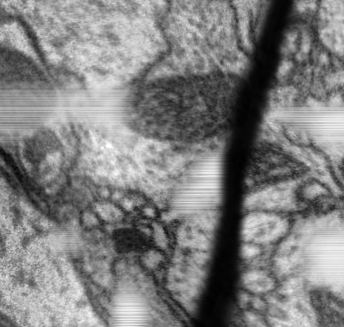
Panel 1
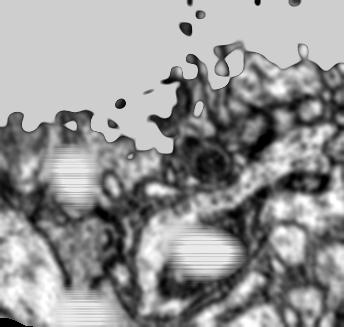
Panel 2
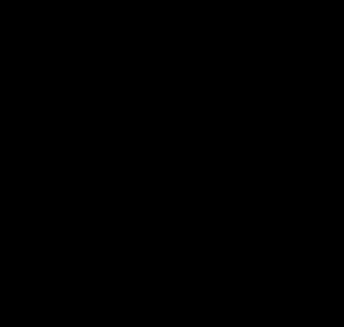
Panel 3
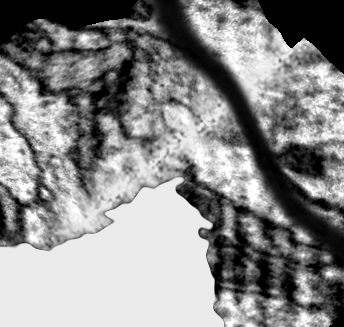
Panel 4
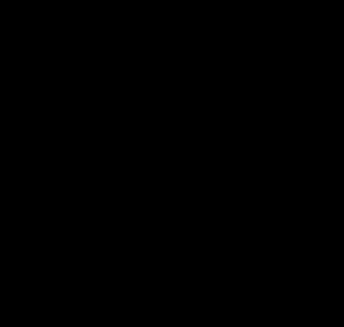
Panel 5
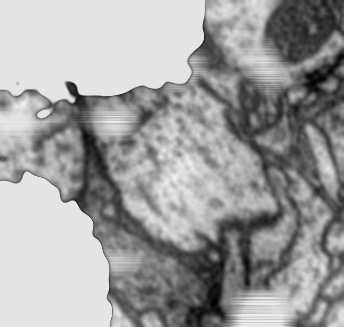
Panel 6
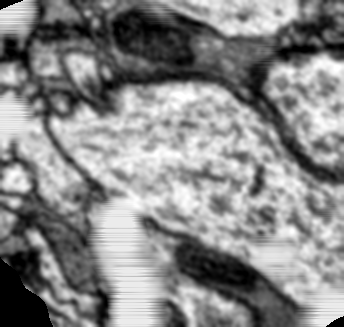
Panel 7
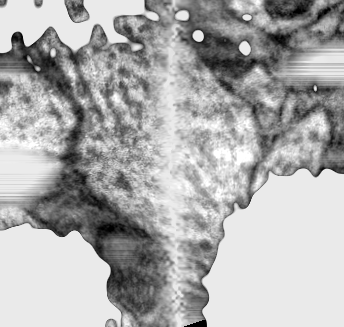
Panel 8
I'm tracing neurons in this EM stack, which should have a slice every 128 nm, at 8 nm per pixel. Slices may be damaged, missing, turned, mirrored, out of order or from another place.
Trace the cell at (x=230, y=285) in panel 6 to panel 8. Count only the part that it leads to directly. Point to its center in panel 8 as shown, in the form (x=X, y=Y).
(x=190, y=271)

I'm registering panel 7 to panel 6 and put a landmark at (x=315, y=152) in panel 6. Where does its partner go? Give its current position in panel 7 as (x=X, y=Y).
(x=70, y=230)

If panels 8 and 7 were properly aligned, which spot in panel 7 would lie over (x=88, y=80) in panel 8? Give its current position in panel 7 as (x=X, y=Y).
(x=286, y=178)

